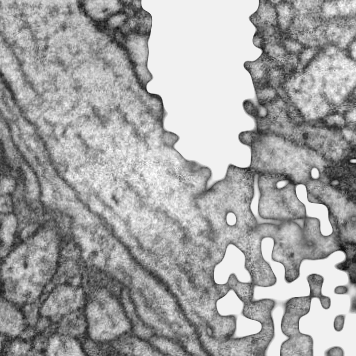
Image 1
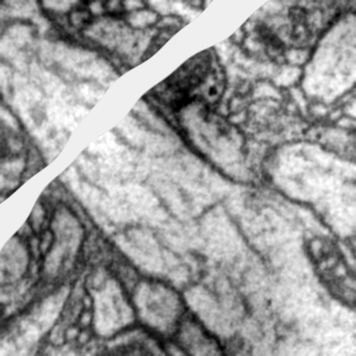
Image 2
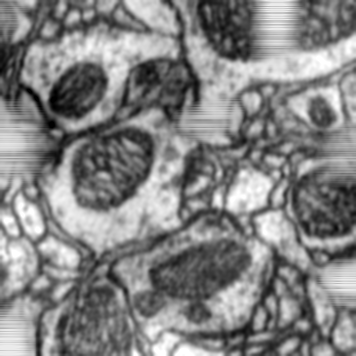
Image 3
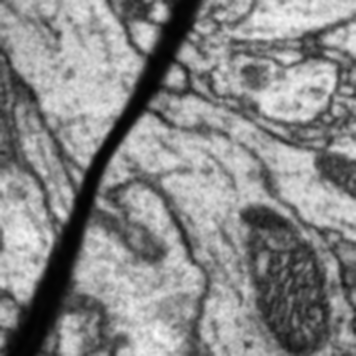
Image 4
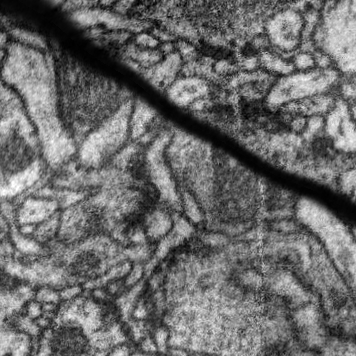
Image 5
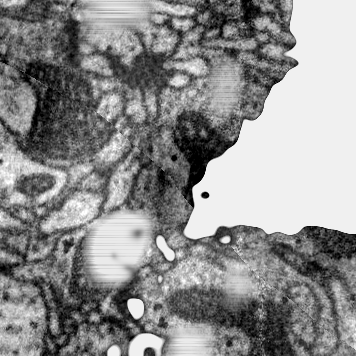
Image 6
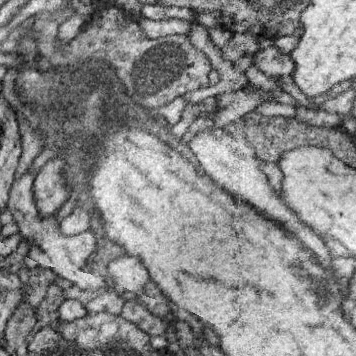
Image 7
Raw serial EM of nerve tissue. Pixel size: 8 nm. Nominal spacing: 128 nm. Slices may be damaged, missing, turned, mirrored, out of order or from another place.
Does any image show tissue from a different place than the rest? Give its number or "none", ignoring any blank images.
3

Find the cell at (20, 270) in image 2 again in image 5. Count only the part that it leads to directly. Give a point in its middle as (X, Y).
(30, 211)

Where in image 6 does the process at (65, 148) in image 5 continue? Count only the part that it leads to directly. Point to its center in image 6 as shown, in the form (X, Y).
(11, 98)

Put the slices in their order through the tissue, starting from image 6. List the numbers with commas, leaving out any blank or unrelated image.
6, 5, 7, 2, 1, 4

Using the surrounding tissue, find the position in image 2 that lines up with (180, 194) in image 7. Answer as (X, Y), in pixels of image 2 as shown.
(204, 209)

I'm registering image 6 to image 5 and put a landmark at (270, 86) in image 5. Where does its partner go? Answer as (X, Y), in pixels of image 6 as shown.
(271, 59)

